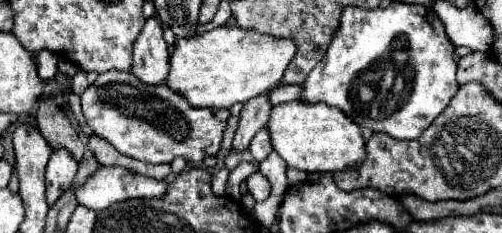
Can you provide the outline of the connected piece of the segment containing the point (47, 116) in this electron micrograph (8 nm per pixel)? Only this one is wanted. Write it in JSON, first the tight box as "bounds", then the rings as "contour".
{"bounds":[37,99,85,161],"contour":[[[41,99],[39,113],[37,113],[37,127],[51,149],[67,149],[73,159],[83,161],[85,143],[81,141],[79,133],[73,129],[69,115],[65,111],[55,109],[51,99]]]}

